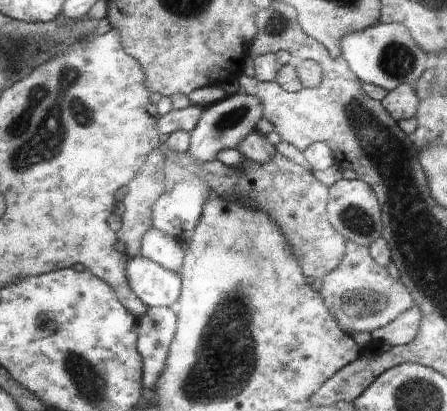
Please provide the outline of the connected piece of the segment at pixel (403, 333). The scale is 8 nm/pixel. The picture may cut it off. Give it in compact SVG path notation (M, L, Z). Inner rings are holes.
M415 305L398 315L396 319L390 322L390 325L385 325L382 329L375 329L370 334L373 339L380 339L388 345L401 346L416 337L422 318L422 311Z

